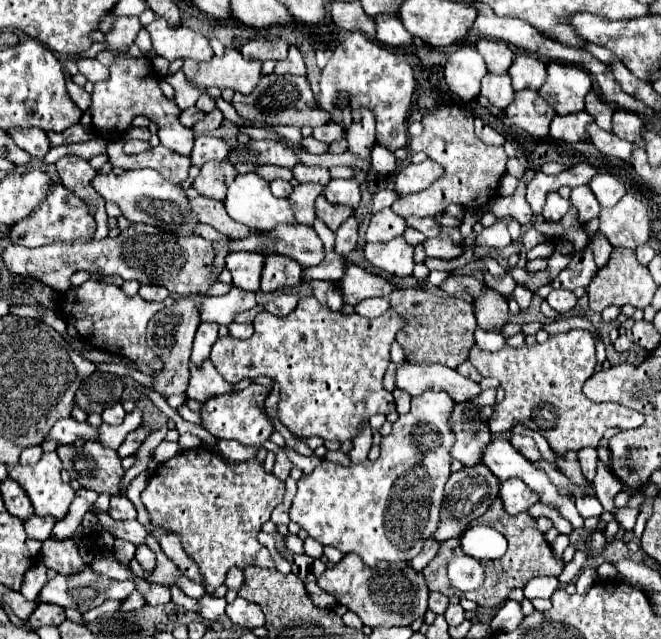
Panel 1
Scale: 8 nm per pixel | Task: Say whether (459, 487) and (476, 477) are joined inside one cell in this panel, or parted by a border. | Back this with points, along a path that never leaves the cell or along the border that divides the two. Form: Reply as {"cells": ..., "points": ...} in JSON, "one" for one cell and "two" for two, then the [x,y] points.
{"cells":"one","points":[[467,481]]}

